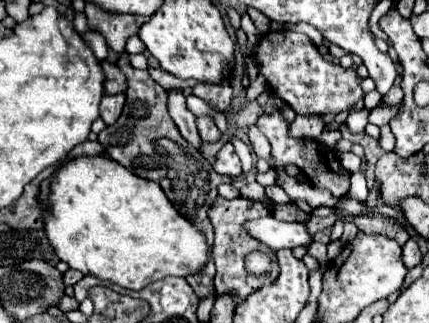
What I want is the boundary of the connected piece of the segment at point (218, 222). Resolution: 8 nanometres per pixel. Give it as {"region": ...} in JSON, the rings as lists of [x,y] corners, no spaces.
{"region":[[[217,197],[211,207],[209,207],[209,219],[213,223],[213,229],[215,229],[215,245],[213,245],[213,259],[215,259],[215,267],[217,267],[217,275],[215,275],[215,289],[217,289],[217,295],[225,295],[229,293],[237,303],[245,301],[247,295],[251,295],[253,291],[261,289],[263,285],[269,285],[273,279],[273,275],[265,275],[265,277],[253,277],[245,271],[245,253],[247,251],[253,251],[253,249],[261,249],[265,251],[267,247],[263,247],[257,239],[253,239],[247,231],[245,231],[245,223],[252,219],[257,219],[270,214],[268,205],[262,203],[253,203],[249,199],[243,199],[243,197],[237,197],[237,199],[223,199],[223,197]]]}

